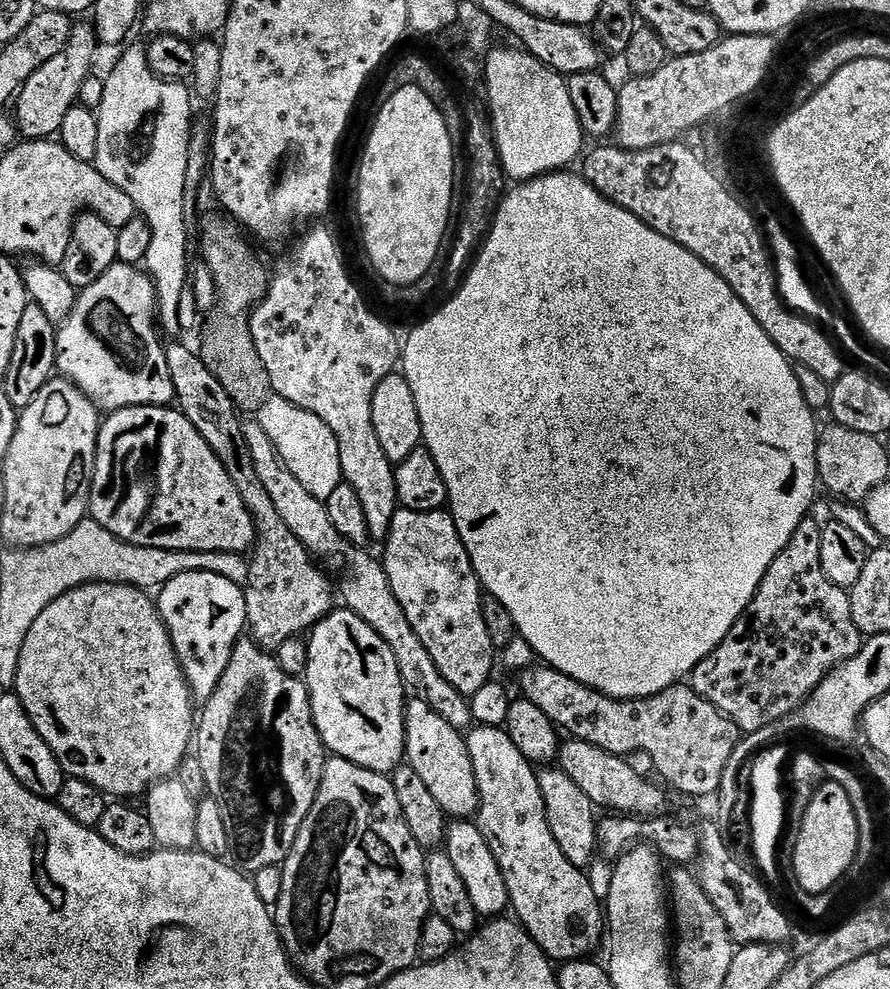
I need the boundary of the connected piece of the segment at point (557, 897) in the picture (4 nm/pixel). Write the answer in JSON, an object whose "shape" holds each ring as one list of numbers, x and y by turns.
{"shape":[[476,726,467,733,470,758,474,762,474,774,480,791,480,810,475,823,482,830,494,858,506,878,508,902,515,919,528,937,542,949,545,956,553,962,585,959,596,948,596,943,606,932,606,912,602,901,594,894,587,875,581,869,570,866,566,854,558,850,554,834,546,822,546,810,542,802,542,790,538,790,538,772,530,761,510,742,503,727,486,728]]}

